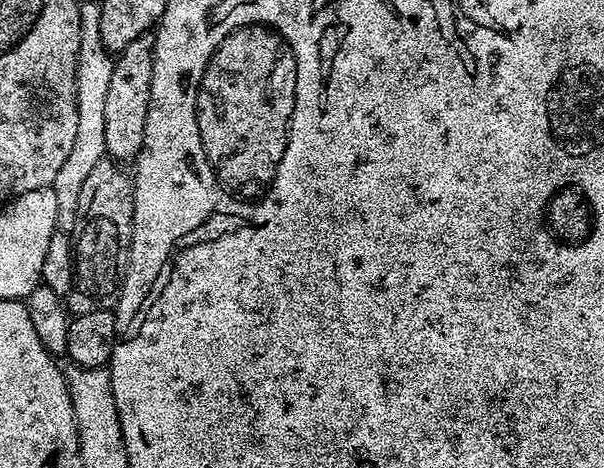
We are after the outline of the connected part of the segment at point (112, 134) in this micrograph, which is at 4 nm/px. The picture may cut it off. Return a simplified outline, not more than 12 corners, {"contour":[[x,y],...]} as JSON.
{"contour":[[155,34],[112,61],[107,158],[135,160],[146,137]]}

